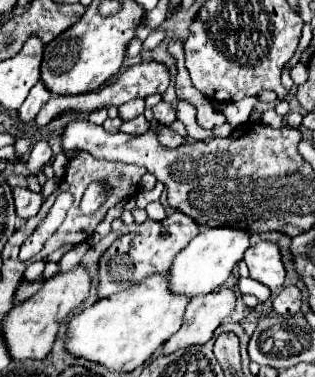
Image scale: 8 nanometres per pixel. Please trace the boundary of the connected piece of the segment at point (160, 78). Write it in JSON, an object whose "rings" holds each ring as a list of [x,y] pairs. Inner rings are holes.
{"rings":[[[148,61],[148,63],[138,63],[138,65],[132,65],[130,69],[126,69],[114,83],[106,85],[106,87],[100,87],[96,91],[90,91],[88,95],[52,95],[50,101],[40,109],[40,113],[36,115],[36,121],[34,125],[36,127],[44,127],[48,125],[52,119],[68,113],[68,111],[80,111],[80,113],[92,113],[96,109],[102,109],[102,107],[120,107],[122,103],[126,101],[132,101],[136,97],[148,97],[148,95],[154,95],[154,93],[164,93],[166,87],[168,87],[168,69],[162,65],[162,63],[156,63],[156,61]]]}

